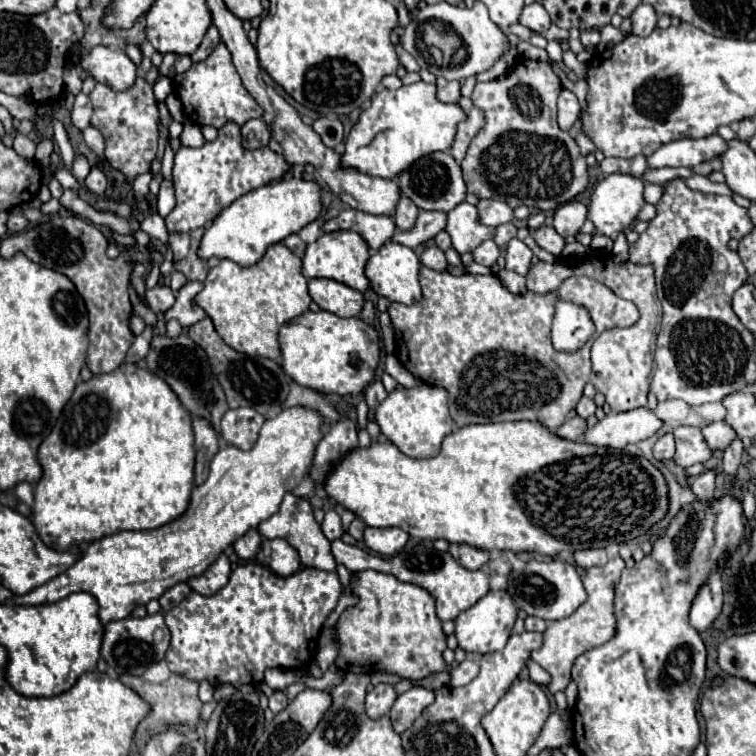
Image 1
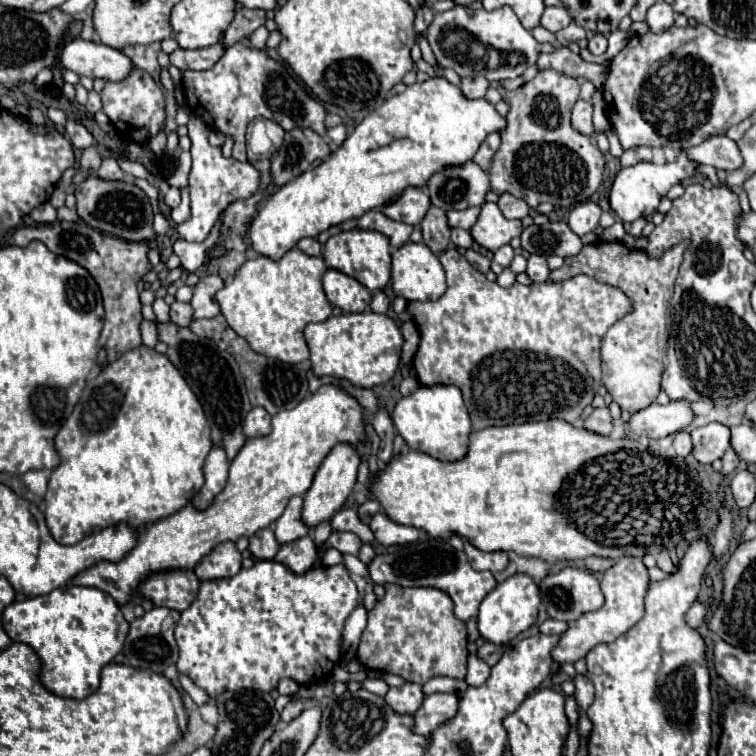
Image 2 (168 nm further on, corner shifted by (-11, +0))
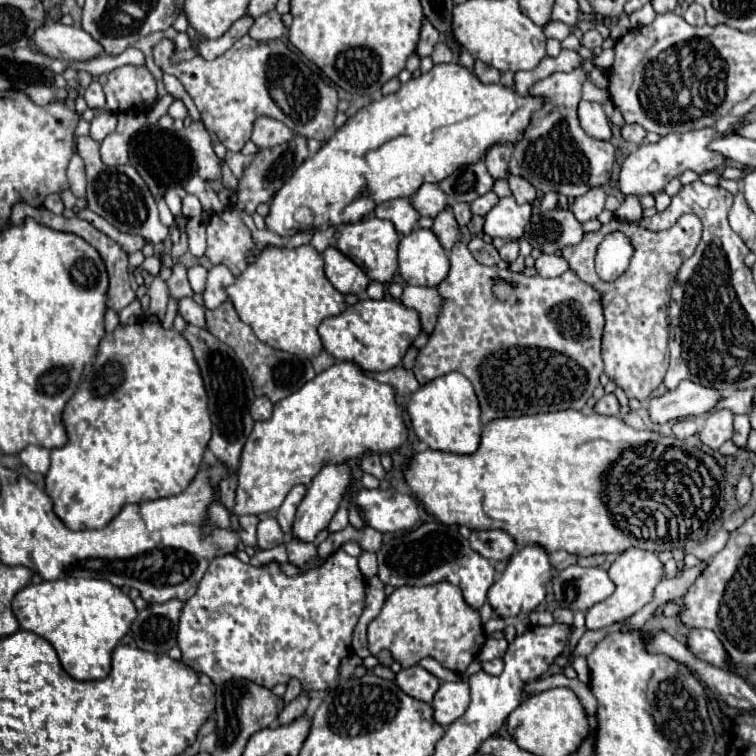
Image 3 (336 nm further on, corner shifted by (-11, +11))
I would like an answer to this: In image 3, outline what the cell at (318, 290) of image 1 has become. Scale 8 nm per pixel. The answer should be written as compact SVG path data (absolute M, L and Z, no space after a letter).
M330 246L324 250L324 270L330 284L342 294L362 296L368 288L368 276L360 266L356 266L350 258L346 258L338 248Z

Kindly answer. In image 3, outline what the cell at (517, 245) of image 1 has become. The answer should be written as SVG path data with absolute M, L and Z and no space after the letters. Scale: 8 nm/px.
M540 254L536 258L534 268L540 276L554 278L554 276L562 276L568 270L568 262L562 256L556 256L556 254Z

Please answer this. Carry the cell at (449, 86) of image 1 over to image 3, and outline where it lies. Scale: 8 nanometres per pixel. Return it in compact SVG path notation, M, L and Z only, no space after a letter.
M476 60L472 72L478 76L478 80L480 80L482 84L496 84L496 82L500 80L500 72L498 72L496 68L480 62L480 60Z

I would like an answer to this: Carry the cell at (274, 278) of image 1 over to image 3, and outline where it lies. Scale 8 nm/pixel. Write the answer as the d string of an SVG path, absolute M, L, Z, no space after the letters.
M310 244L298 248L264 248L236 282L228 286L228 298L240 320L248 324L262 342L304 358L322 352L322 342L316 332L318 324L326 316L336 316L346 308L344 294L328 282L324 276L324 260Z

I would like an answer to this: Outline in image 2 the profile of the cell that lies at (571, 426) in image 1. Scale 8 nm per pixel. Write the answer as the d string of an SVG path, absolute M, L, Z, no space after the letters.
M608 407L594 409L592 415L584 421L584 427L588 431L598 433L598 435L610 435L610 431L612 431L612 415L610 415Z

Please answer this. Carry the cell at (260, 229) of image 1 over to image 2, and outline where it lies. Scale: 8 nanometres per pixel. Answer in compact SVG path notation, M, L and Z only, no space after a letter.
M432 77L432 79L424 81L424 83L408 85L404 93L390 97L388 101L384 101L382 107L378 107L376 111L368 113L368 115L362 119L362 123L356 125L356 129L346 137L346 141L344 141L334 153L330 153L330 157L324 159L316 169L304 171L304 173L302 173L300 177L296 177L292 183L280 187L280 189L266 201L266 205L258 211L258 215L256 215L256 217L252 219L252 223L250 223L252 249L254 249L256 253L262 253L262 255L270 257L270 259L280 259L286 251L290 251L292 247L296 247L296 243L298 243L300 239L304 239L304 237L318 237L322 231L326 231L326 229L330 229L330 227L336 227L336 225L340 225L340 223L344 223L344 221L348 221L348 219L358 219L358 217L362 217L364 213L376 209L376 207L378 207L378 209L380 209L380 207L386 207L386 205L394 203L394 201L404 193L404 189L408 189L408 187L426 187L428 179L430 179L436 171L442 171L442 169L446 169L446 167L464 165L466 161L470 161L470 159L476 155L478 147L482 145L482 141L484 141L490 133L502 133L504 129L506 129L506 119L494 109L492 103L488 103L486 99L466 99L466 97L462 95L460 87L458 87L458 85L452 85L446 77Z

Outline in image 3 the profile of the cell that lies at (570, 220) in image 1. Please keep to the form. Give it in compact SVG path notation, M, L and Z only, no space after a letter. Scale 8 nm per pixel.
M590 188L586 194L574 200L570 210L578 222L588 222L594 220L604 210L604 202L606 202L606 194L600 188Z

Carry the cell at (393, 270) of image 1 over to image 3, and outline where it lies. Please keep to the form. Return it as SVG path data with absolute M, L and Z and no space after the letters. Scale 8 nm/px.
M416 228L408 236L402 236L398 270L406 284L428 288L438 286L448 276L448 256L432 230Z

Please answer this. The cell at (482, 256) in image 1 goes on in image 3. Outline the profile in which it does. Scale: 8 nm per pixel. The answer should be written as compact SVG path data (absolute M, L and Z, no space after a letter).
M506 242L502 248L498 248L500 252L500 258L504 262L514 262L516 256L518 256L518 244L516 242Z

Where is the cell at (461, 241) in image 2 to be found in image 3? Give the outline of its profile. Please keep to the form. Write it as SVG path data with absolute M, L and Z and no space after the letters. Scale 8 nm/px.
M458 202L458 204L454 204L452 208L454 208L454 216L456 216L458 226L460 226L460 228L464 228L464 226L470 222L470 218L472 218L468 204L466 204L466 202Z

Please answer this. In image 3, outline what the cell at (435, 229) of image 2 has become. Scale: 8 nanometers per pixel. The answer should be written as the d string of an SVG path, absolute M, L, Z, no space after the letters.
M446 206L446 208L434 218L432 232L436 234L436 238L440 240L440 244L442 244L444 250L450 250L452 244L460 240L460 230L458 230L458 224L456 224L456 220L454 220L454 214L452 214L452 208L450 208L450 206Z

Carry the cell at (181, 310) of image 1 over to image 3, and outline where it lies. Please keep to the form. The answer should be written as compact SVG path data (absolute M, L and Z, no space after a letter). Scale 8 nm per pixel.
M214 266L208 272L208 280L206 280L206 288L202 292L202 300L206 308L218 308L222 302L228 300L226 296L226 288L234 282L232 272L226 266Z

